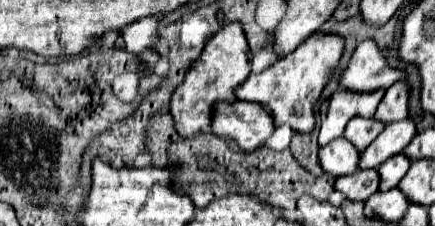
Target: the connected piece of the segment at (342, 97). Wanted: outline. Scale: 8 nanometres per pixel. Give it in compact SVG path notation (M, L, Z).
M337 89L327 103L327 111L319 111L321 117L321 131L319 131L319 145L327 145L329 141L343 135L345 125L353 117L373 117L379 101L383 99L385 91L379 89L375 93L353 93Z

